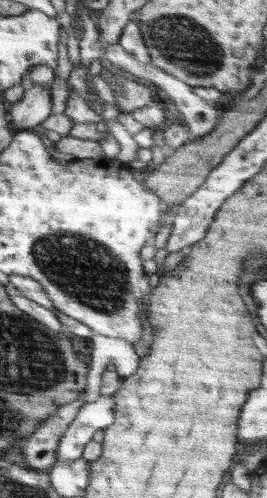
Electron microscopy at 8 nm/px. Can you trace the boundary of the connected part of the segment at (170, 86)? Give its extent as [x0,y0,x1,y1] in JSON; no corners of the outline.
[103,42,223,140]

